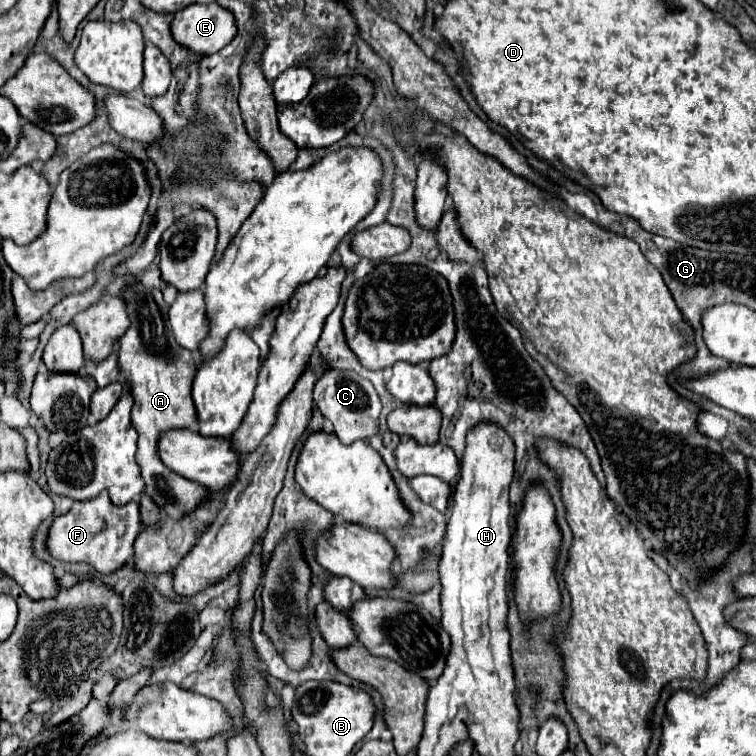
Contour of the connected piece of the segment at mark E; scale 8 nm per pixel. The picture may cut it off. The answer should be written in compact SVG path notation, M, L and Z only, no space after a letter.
M191 4L175 14L173 38L199 54L213 54L237 36L233 12L213 4Z

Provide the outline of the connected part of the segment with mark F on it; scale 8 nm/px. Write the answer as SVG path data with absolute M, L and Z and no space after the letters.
M101 492L93 500L75 502L67 514L53 520L49 530L47 548L53 558L63 562L85 562L101 574L111 574L125 562L133 560L133 542L143 530L139 502L129 502L123 506L111 504L109 496Z

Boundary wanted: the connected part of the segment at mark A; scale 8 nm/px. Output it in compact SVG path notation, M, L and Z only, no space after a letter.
M129 278L127 290L121 294L127 302L131 326L117 342L119 364L123 372L129 372L129 386L135 398L131 420L139 432L137 464L145 480L145 494L159 506L163 516L183 518L197 510L197 506L209 500L209 490L197 482L191 482L173 470L169 470L157 452L159 436L169 430L191 428L197 422L197 412L191 400L191 382L197 372L193 352L177 346L169 326L169 304L163 300L161 290L147 290L137 280Z

